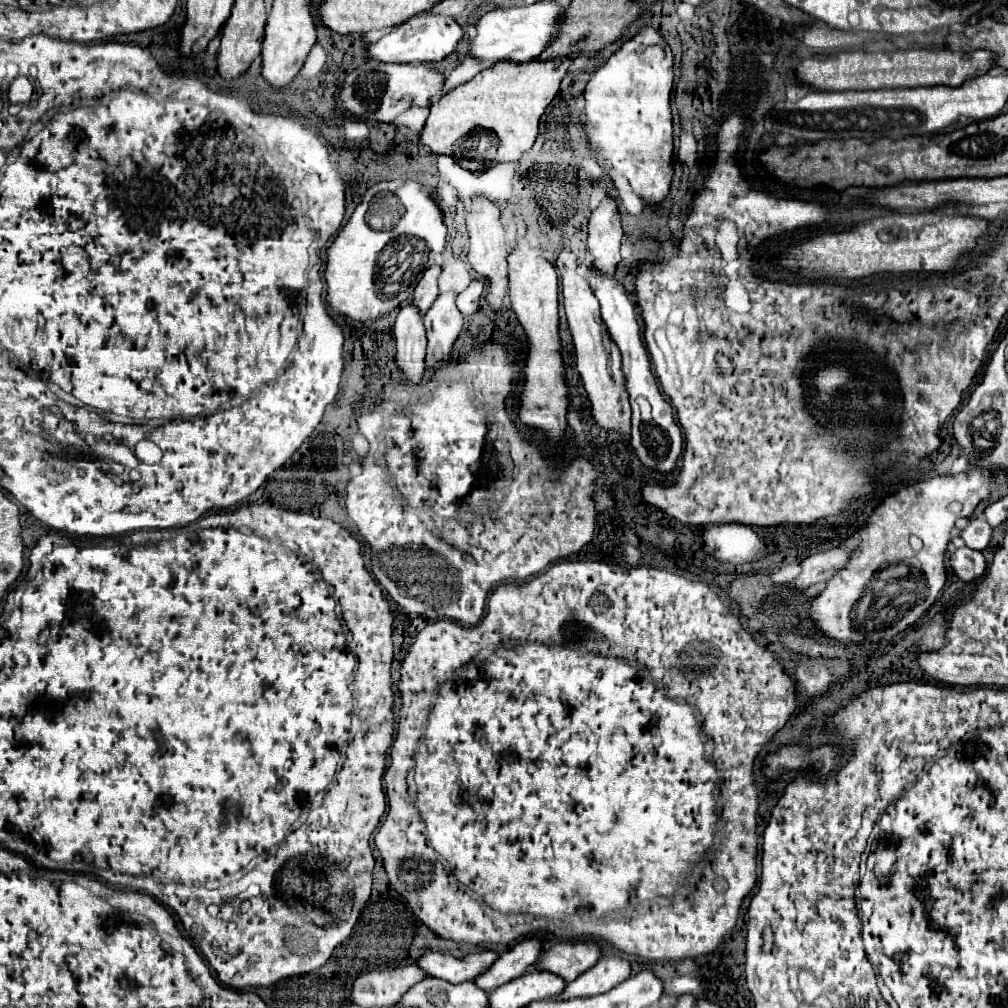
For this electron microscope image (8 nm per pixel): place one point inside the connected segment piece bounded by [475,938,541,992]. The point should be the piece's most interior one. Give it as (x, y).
(510, 964)

